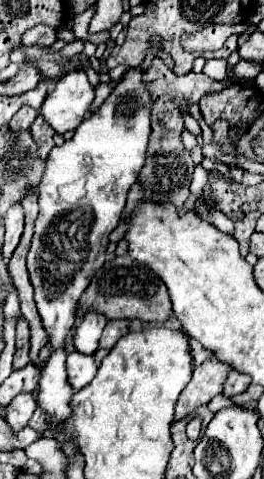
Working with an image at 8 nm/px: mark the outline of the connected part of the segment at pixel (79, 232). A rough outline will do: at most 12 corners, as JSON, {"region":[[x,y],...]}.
{"region":[[129,69],[51,149],[27,269],[55,349],[39,407],[67,439],[63,343],[145,163]]}

